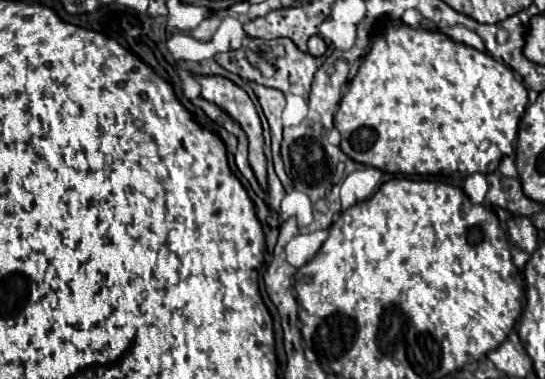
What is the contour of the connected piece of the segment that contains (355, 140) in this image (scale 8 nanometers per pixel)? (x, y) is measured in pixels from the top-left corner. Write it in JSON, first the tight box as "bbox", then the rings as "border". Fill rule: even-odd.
{"bbox":[335,23,529,175],"border":[[[385,23],[379,33],[373,37],[371,41],[371,51],[365,55],[363,65],[359,67],[357,75],[351,79],[349,83],[349,93],[343,95],[341,99],[341,107],[335,115],[335,129],[341,133],[341,149],[345,155],[349,155],[353,161],[361,163],[361,165],[371,165],[377,167],[381,171],[387,173],[405,173],[405,175],[473,175],[473,173],[483,173],[489,175],[493,173],[501,159],[511,151],[511,145],[515,145],[517,139],[517,127],[519,127],[519,119],[525,113],[529,105],[527,99],[527,87],[523,85],[523,81],[501,61],[493,59],[487,53],[481,53],[473,47],[467,47],[463,43],[455,43],[449,37],[445,37],[439,31],[427,31],[427,29],[411,29],[403,23]]]}

